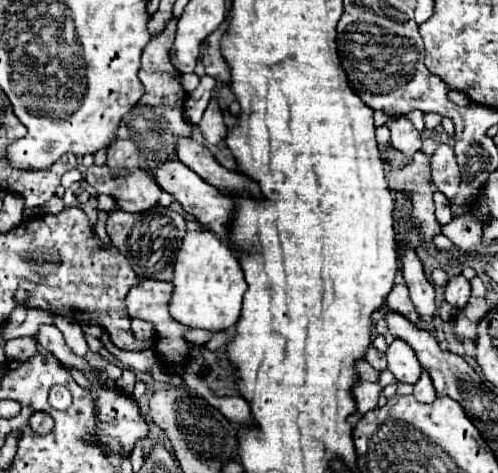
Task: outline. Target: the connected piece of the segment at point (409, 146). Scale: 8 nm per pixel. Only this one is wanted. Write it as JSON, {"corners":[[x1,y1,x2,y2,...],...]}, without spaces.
{"corners":[[404,114,390,116,386,126,390,128,390,134,392,134,390,144,398,148,400,152,404,152,406,156,412,156,416,150,422,148,420,132,414,128,414,124]]}

